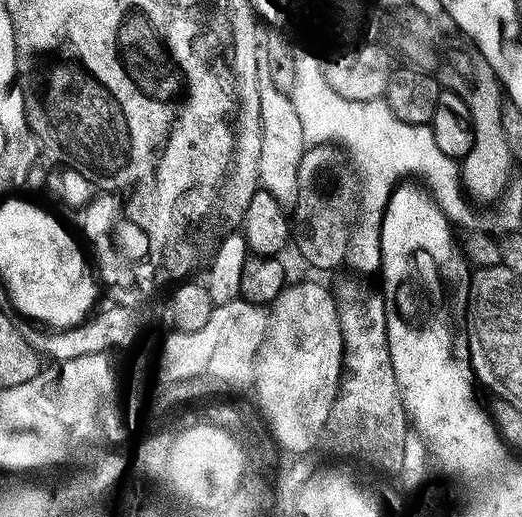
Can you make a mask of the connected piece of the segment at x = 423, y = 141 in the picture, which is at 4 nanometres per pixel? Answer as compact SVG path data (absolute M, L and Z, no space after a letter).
M297 53L296 69L294 71L294 88L290 95L294 109L298 111L298 121L302 124L305 143L314 146L341 147L352 163L357 179L360 183L360 208L358 225L353 229L348 245L347 265L357 270L357 275L372 276L380 273L380 221L384 219L384 210L388 206L388 199L392 197L393 187L401 180L407 179L410 174L417 174L419 181L430 191L435 203L448 215L449 219L456 220L464 214L462 186L458 181L457 159L446 156L446 152L438 149L434 144L431 125L415 126L398 120L383 100L374 102L351 102L346 96L338 96L334 88L326 84L324 76L324 62L316 54Z

